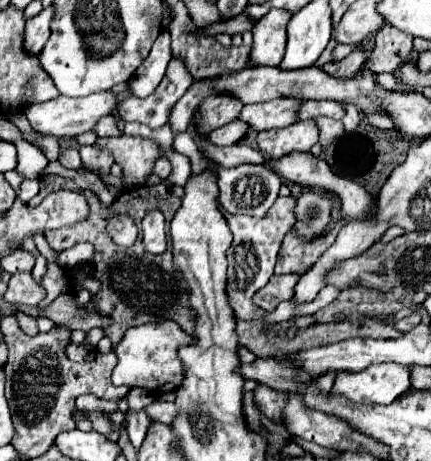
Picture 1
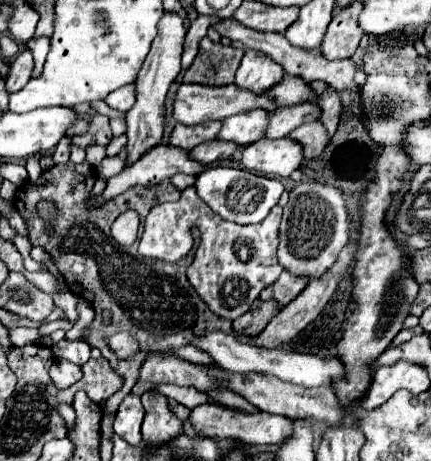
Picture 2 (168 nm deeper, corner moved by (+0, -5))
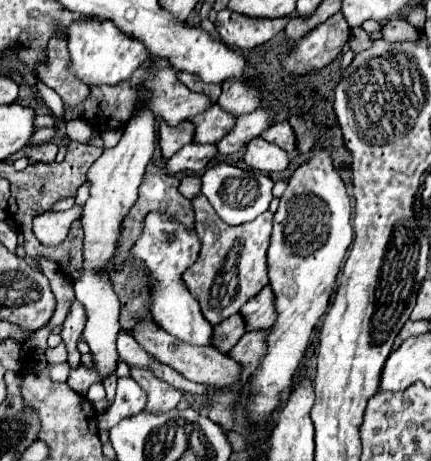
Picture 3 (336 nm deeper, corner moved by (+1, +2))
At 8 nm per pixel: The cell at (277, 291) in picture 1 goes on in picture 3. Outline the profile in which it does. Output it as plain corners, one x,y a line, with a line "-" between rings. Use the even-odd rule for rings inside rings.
240,314
236,316
230,316
228,320
220,322
216,328
214,328
214,346
228,354
230,348
240,340
240,336
244,336
244,320
240,320

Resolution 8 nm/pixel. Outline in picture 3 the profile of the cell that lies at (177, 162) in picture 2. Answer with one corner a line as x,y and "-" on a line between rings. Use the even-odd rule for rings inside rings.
74,206
66,212
42,212
34,218
34,234
44,246
62,244
68,236
70,224
82,216
82,206

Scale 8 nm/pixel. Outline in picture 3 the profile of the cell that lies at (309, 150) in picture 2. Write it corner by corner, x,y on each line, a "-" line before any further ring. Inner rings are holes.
278,122
278,124
274,124
272,128
268,128
268,132
262,134
262,138
268,140
268,142
278,144
280,148
284,148
284,150
290,154
290,158
298,156
296,134
292,132
292,126
290,126
288,122

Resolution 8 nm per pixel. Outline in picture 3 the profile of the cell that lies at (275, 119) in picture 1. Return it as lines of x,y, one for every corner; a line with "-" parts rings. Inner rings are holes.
212,104
212,108
208,108
204,114
192,116
190,120
196,124
194,142
216,144
232,130
232,124
236,124
238,118
228,116
228,112
224,112
224,108
220,108
218,104

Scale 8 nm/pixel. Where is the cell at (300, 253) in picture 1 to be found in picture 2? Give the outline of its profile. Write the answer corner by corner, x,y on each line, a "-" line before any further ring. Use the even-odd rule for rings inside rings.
283,271
281,277
273,285
269,285
267,289
261,291
259,301
273,299
277,303
277,307
283,309
305,289
305,285
307,285
307,279
297,279
295,275
289,275
287,271

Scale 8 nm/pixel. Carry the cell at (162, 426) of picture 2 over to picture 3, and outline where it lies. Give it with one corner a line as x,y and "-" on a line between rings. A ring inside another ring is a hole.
132,368
132,378
140,384
140,388
144,388
148,402
146,402
146,412
152,414
160,414
160,412
170,412
178,406
182,392
172,388
170,384
158,380
150,370
140,370
140,368

